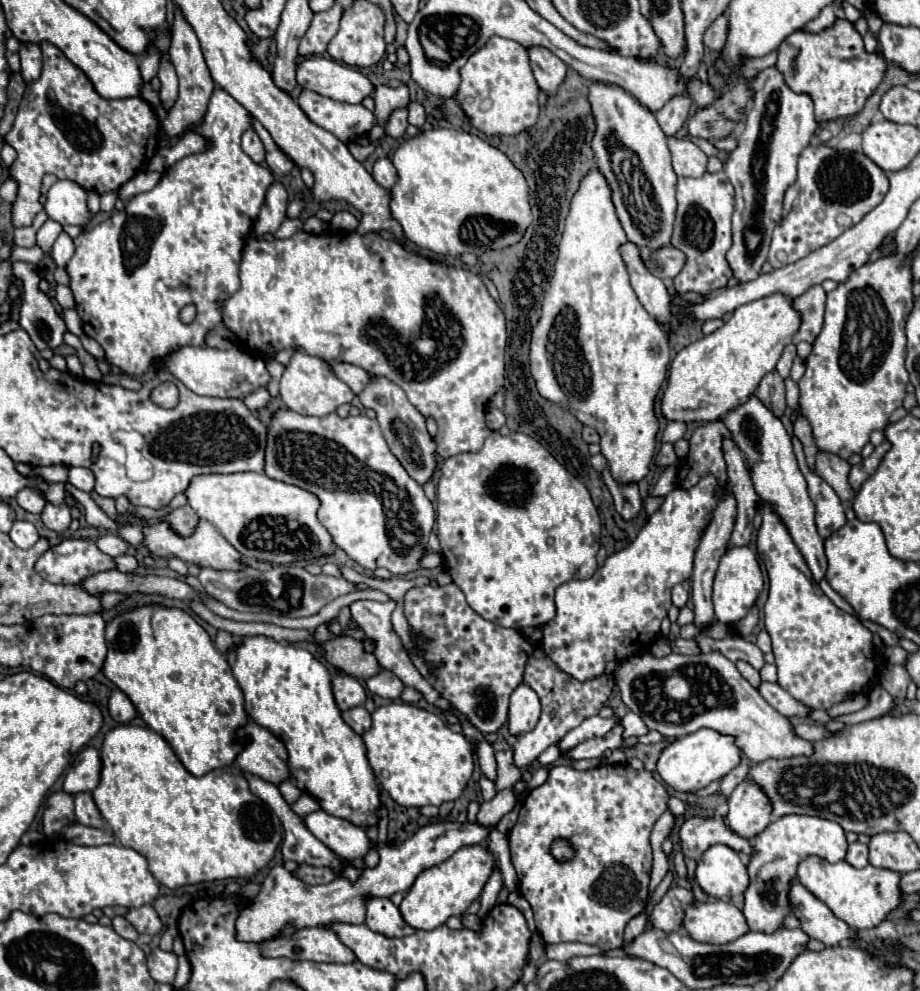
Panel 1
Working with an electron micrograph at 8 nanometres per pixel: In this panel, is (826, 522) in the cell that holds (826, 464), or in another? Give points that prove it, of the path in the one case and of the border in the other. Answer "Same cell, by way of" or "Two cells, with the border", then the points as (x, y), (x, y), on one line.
Two cells, with the border (815, 472), (835, 490), (839, 499), (845, 504)

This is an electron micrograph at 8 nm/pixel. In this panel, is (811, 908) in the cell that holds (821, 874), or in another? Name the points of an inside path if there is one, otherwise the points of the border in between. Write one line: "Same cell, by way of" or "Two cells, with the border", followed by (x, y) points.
Two cells, with the border (798, 880), (819, 901), (825, 903), (839, 919), (842, 919), (847, 925), (858, 930)

